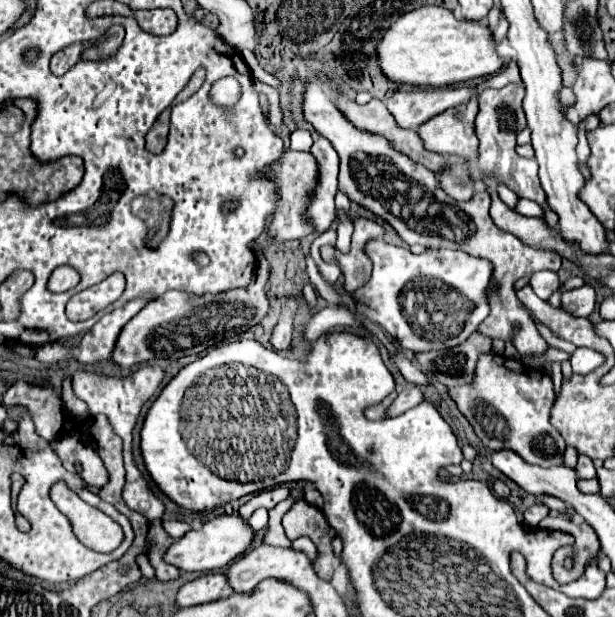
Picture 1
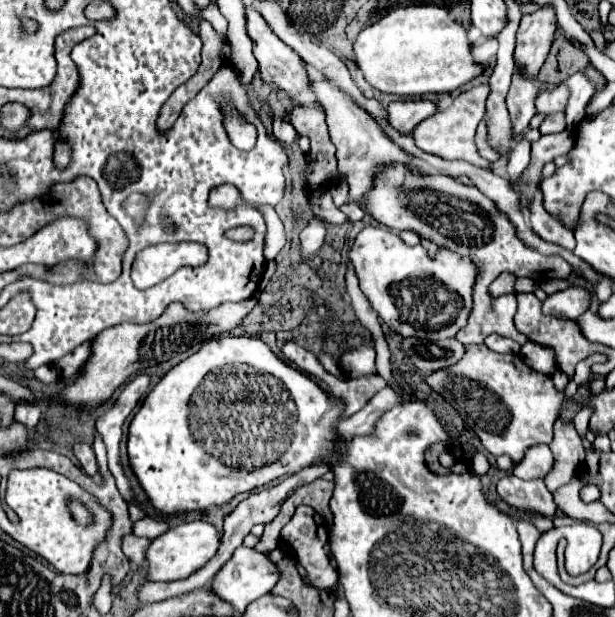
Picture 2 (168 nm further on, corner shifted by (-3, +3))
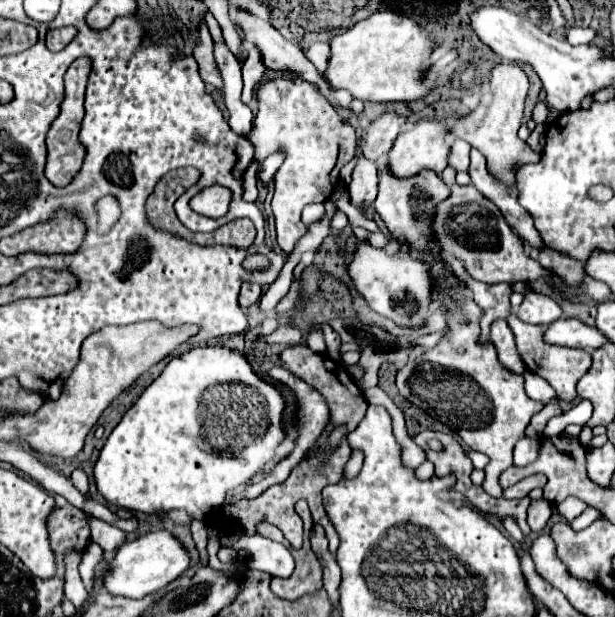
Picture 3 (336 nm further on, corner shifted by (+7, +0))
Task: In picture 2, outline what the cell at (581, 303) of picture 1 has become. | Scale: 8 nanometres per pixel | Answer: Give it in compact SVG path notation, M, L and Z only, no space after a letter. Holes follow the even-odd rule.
M573 285L565 291L549 295L543 301L543 311L547 315L555 315L561 319L577 319L589 307L591 307L591 293L581 285Z

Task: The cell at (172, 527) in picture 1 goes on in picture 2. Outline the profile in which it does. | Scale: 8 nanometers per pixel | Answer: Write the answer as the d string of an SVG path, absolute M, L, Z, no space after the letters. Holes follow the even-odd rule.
M143 517L141 521L137 521L137 523L133 523L133 533L135 535L141 535L141 537L147 537L147 539L157 539L159 535L163 535L167 529L169 529L169 523L165 523L165 521L155 521L155 519L151 519L151 517Z

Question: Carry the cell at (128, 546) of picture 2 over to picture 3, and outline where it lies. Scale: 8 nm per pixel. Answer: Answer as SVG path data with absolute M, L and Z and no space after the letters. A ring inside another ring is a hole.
M91 518L89 528L91 528L91 538L109 554L113 554L119 548L119 544L125 542L125 532L119 530L117 526L111 526L105 520Z

